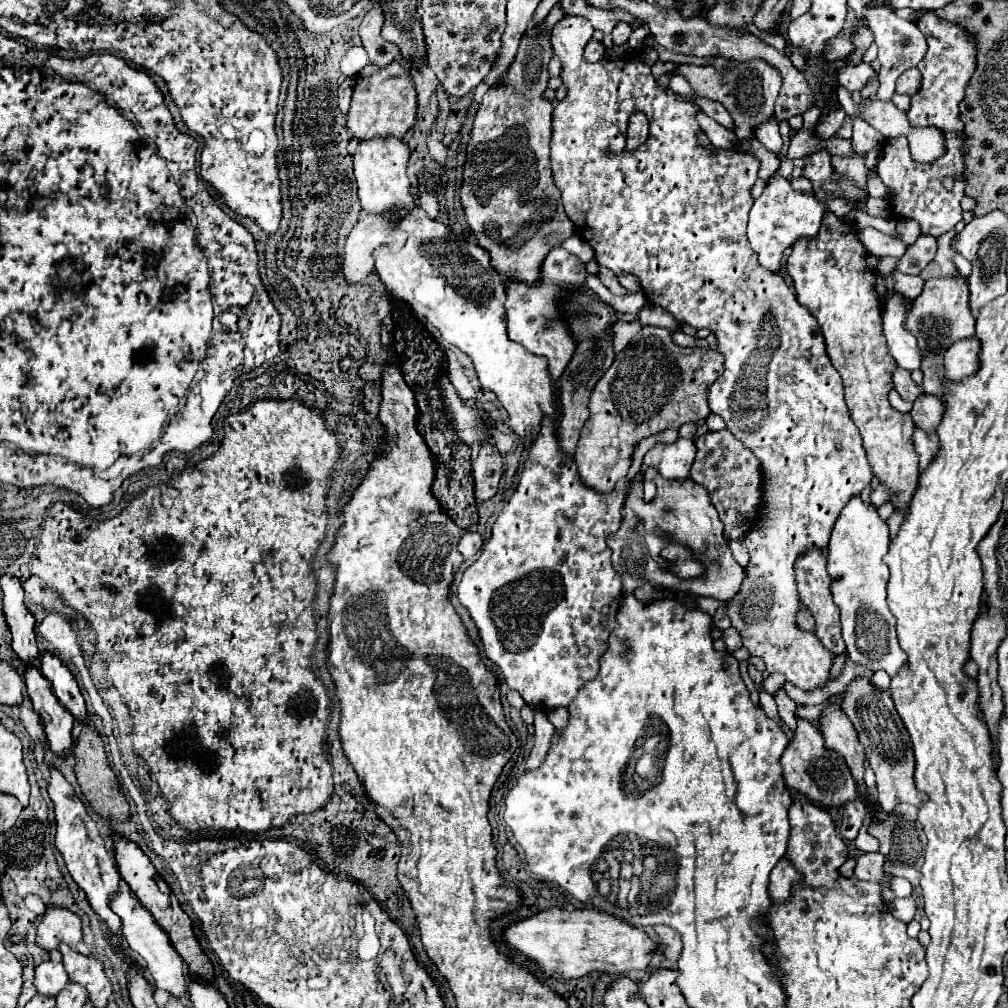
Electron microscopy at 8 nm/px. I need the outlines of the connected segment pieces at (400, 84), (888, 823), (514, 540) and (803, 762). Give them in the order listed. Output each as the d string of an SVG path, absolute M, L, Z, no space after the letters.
M391 61L387 67L367 65L357 75L353 101L347 115L347 127L359 141L391 135L403 139L403 135L413 127L415 117L417 117L417 91L409 71L399 61Z
M901 803L899 807L895 807L895 811L891 815L883 817L881 821L871 821L867 833L877 837L881 843L879 853L885 855L885 871L891 875L897 875L897 877L905 877L913 887L917 887L919 879L921 879L919 869L923 863L923 851L927 845L923 827L919 827L919 821L917 821L917 807Z
M545 415L537 439L529 445L529 455L525 459L517 489L513 491L513 495L509 497L509 501L501 509L501 513L499 513L499 517L497 517L497 521L493 525L491 537L485 541L485 545L481 549L481 555L463 573L463 579L461 579L459 587L457 587L457 597L459 597L461 605L465 605L469 609L469 613L471 613L471 617L473 617L477 629L479 629L485 655L501 669L509 689L517 691L525 699L525 703L529 707L533 707L533 709L549 709L551 711L551 709L557 709L557 707L567 707L575 699L579 687L587 679L593 679L597 675L597 671L599 671L599 657L601 657L601 653L605 649L605 641L609 637L609 631L613 631L617 627L615 615L617 615L619 599L623 595L621 575L613 569L613 565L611 565L611 549L607 547L607 537L621 527L621 519L623 519L621 517L621 507L623 507L623 503L625 503L625 493L623 491L613 489L611 493L599 493L599 491L593 491L591 487L587 487L581 481L581 477L577 473L575 459L569 457L567 453L563 453L559 443L557 443L557 419Z
M799 719L795 737L789 741L787 749L783 751L781 765L787 787L799 791L807 799L823 807L843 807L847 801L853 801L857 797L857 785L845 759L839 757L837 751L825 747L821 731L807 719Z

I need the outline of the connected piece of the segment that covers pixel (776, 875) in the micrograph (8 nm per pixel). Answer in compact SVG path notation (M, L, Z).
M781 859L779 865L771 871L771 883L769 883L769 897L775 903L781 903L789 899L793 883L799 881L799 873L793 869L793 865L787 859Z

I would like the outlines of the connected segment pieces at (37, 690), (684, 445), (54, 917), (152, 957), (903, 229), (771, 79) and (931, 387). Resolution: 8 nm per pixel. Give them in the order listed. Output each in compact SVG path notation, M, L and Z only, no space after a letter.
M25 665L23 677L27 685L27 695L33 701L35 713L45 725L45 735L51 751L57 755L63 755L73 747L73 737L71 737L73 715L59 703L59 699L51 689L51 683L41 675L39 667Z
M685 437L673 445L653 445L643 457L641 473L645 473L649 467L655 467L665 479L689 479L695 451L695 443Z
M49 907L43 915L43 921L37 927L37 945L45 951L59 949L59 943L77 947L81 941L81 919L69 909Z
M117 891L111 899L111 909L121 917L121 935L125 937L131 951L135 951L143 963L147 965L147 971L151 973L151 979L157 989L169 991L173 997L181 997L187 993L187 979L183 975L183 959L175 951L169 935L157 925L155 917L149 915L149 911L135 899L131 891Z
M897 221L897 231L899 231L899 237L901 241L905 241L907 245L913 245L915 239L921 235L919 231L919 223L911 223L911 221Z
M763 59L733 63L731 67L719 71L715 67L697 67L697 65L681 65L677 67L679 75L685 75L699 97L717 99L725 105L735 121L735 135L737 137L755 137L755 127L773 115L773 105L779 95L781 79L779 71L771 67Z
M959 273L951 277L933 277L925 281L923 293L913 301L911 311L907 313L905 319L905 329L915 335L921 353L923 353L923 365L921 371L925 373L923 379L923 393L933 393L943 397L943 385L941 379L945 377L943 373L943 351L945 347L953 345L959 339L971 337L975 333L975 317L971 315L969 309L969 285L967 279Z

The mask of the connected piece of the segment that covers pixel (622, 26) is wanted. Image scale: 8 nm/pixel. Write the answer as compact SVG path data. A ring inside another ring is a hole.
M619 23L615 29L613 29L613 43L615 45L623 45L623 43L627 43L627 39L629 39L629 35L631 35L631 27L627 25L627 23Z

